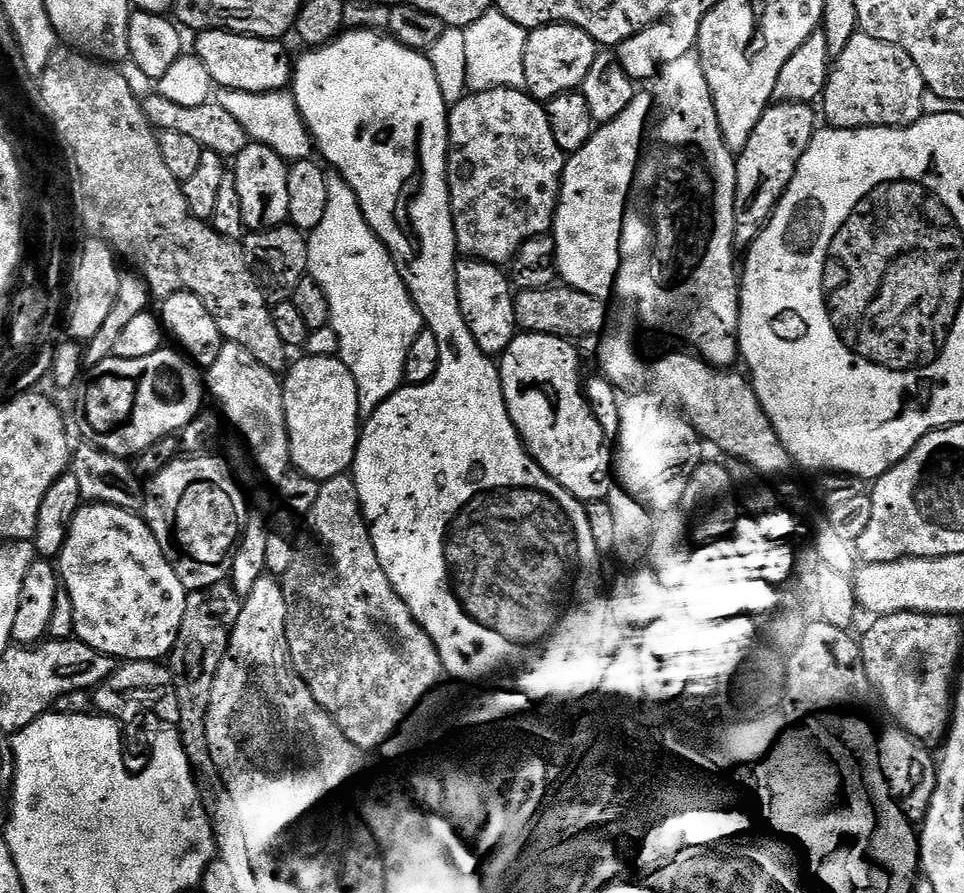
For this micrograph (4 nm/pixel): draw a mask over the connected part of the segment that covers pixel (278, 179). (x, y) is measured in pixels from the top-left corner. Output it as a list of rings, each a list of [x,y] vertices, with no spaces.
[[[249,142],[230,164],[230,181],[241,202],[245,229],[274,228],[288,220],[290,194],[288,193],[288,164],[270,146]]]

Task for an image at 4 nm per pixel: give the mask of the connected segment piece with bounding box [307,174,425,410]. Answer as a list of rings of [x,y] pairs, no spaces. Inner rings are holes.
[[[338,174],[328,176],[327,206],[322,218],[307,237],[308,270],[322,286],[328,303],[328,324],[337,335],[339,357],[354,374],[358,386],[358,402],[361,409],[371,410],[388,395],[401,387],[404,375],[404,359],[412,339],[425,327],[419,310],[414,306],[390,254],[384,243],[376,237],[357,206],[357,196]]]

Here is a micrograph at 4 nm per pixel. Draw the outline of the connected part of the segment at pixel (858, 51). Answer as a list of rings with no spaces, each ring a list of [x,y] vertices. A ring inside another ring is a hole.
[[[860,30],[835,57],[822,97],[822,116],[828,119],[825,121],[833,128],[905,128],[907,124],[917,124],[925,116],[924,95],[929,95],[929,92],[922,70],[905,48],[886,42],[876,34],[867,36]]]

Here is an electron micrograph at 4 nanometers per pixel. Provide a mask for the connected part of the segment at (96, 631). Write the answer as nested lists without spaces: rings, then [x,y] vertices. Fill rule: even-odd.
[[[91,502],[77,508],[76,513],[68,521],[68,537],[64,545],[60,547],[60,555],[58,557],[58,580],[62,585],[63,595],[64,592],[68,595],[65,596],[67,604],[72,607],[72,631],[75,639],[81,640],[86,646],[90,646],[94,650],[98,650],[102,654],[111,656],[120,662],[134,660],[155,661],[161,655],[162,637],[165,635],[166,621],[170,616],[170,603],[168,604],[168,596],[164,593],[164,584],[160,581],[160,571],[165,571],[165,568],[164,558],[160,555],[160,549],[156,547],[152,539],[152,532],[135,511],[119,508],[118,506],[110,506],[109,504],[94,504]]]

